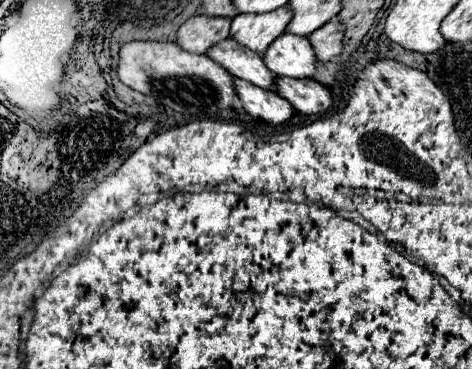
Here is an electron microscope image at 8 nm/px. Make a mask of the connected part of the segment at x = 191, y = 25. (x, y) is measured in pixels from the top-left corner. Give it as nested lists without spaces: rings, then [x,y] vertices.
[[[193,16],[177,30],[177,44],[185,52],[203,54],[209,46],[225,40],[229,36],[231,18],[209,18]]]

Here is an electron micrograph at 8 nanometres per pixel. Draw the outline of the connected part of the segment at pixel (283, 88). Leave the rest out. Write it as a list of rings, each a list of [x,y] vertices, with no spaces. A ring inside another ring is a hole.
[[[277,78],[271,90],[275,90],[283,100],[289,100],[293,110],[299,114],[319,114],[331,106],[329,90],[315,80]]]

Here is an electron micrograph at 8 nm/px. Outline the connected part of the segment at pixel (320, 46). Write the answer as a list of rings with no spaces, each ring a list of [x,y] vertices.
[[[329,20],[329,24],[323,24],[321,30],[317,28],[317,32],[309,34],[313,52],[317,52],[317,60],[321,62],[327,62],[341,52],[341,40],[343,40],[343,26],[337,24],[337,20]]]

